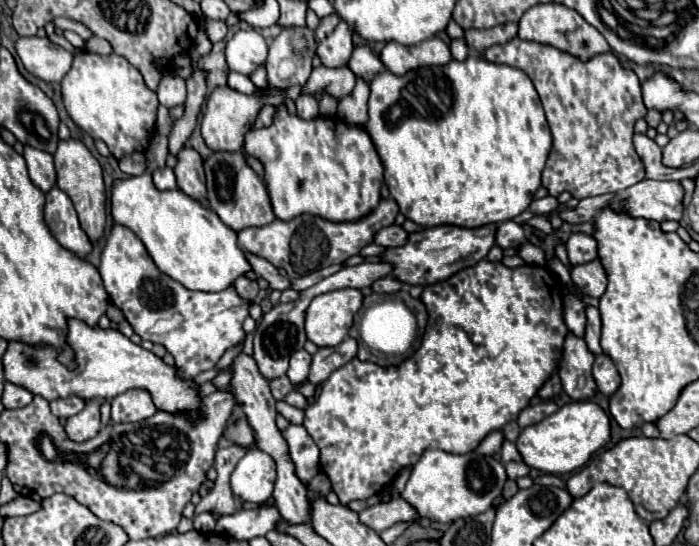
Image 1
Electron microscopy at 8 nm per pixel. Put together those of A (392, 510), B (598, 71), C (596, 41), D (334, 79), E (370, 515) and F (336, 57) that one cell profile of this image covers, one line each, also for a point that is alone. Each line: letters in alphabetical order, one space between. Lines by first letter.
A E
B
C
D
F

